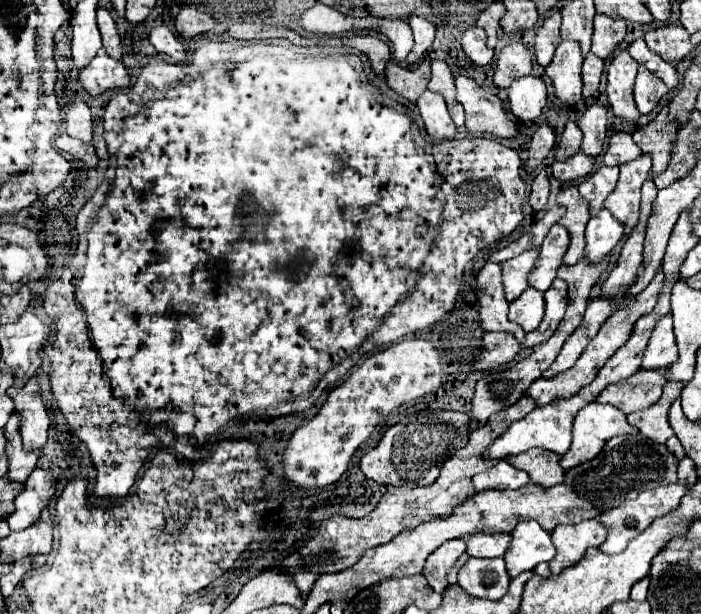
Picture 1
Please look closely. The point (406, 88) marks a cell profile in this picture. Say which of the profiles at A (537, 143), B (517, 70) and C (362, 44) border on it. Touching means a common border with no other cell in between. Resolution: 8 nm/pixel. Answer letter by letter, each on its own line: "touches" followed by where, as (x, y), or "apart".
A: apart
B: apart
C: touches (385, 66)

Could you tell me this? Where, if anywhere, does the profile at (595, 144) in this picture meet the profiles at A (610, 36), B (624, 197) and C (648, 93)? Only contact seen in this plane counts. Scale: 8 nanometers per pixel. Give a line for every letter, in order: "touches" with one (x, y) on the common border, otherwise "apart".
A: apart
B: apart
C: apart

